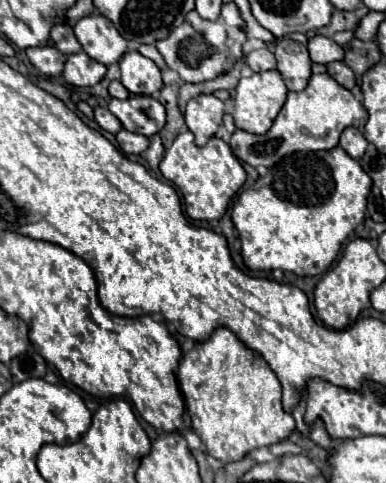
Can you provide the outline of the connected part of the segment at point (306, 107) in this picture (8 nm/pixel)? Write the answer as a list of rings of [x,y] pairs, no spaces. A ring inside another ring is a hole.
[[[313,74],[303,92],[289,92],[287,100],[277,114],[273,126],[267,134],[249,134],[237,130],[229,146],[235,156],[251,166],[273,166],[283,156],[303,150],[331,150],[339,144],[339,136],[347,126],[363,128],[367,122],[365,106],[341,84],[337,84],[329,74]]]

